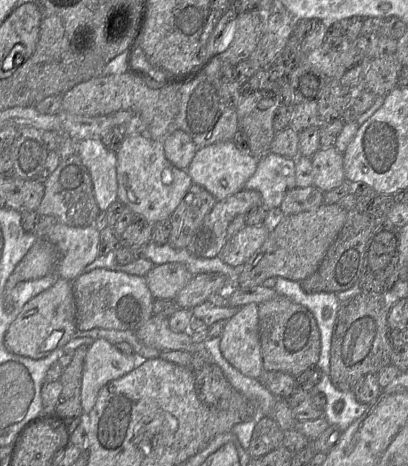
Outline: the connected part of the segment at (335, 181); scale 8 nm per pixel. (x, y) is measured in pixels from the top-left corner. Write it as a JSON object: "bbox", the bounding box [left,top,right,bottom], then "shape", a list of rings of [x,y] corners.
{"bbox":[310,148,347,193],"shape":[[[320,148],[310,159],[313,167],[313,186],[323,193],[347,183],[343,155],[335,148]]]}

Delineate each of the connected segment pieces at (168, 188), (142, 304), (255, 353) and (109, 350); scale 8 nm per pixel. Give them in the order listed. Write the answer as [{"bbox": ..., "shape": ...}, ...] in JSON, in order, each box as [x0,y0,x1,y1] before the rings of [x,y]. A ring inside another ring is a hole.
[{"bbox":[116,135,193,225],"shape":[[[147,135],[125,137],[116,151],[116,160],[117,200],[127,206],[137,217],[153,225],[170,218],[193,185],[185,170],[176,168],[167,160],[162,141],[155,141]]]},{"bbox":[72,269,155,331],"shape":[[[95,269],[89,273],[82,273],[72,281],[72,287],[78,331],[95,328],[136,331],[154,315],[155,298],[148,288],[145,277]]]},{"bbox":[220,304,263,379],"shape":[[[248,304],[240,307],[238,312],[227,320],[220,337],[224,358],[244,375],[258,379],[263,372],[258,305]]]},{"bbox":[81,339,143,414],"shape":[[[95,339],[89,346],[84,360],[81,405],[88,414],[95,405],[100,389],[137,368],[143,360],[136,354],[122,353],[105,339]]]}]

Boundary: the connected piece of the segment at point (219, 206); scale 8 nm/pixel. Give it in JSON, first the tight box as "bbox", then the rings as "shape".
{"bbox":[186,189,261,258],"shape":[[[243,189],[225,200],[217,201],[213,210],[205,217],[186,250],[197,258],[220,258],[226,245],[230,223],[241,215],[261,206],[258,191]]]}

